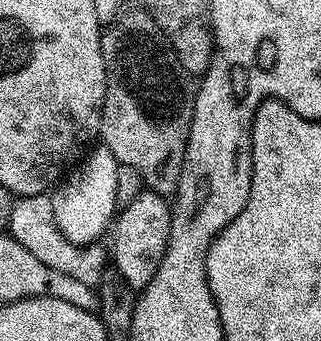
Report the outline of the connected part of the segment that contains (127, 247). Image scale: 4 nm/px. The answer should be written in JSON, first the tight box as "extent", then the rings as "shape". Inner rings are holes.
{"extent":[112,189,171,293],"shape":[[[146,189],[140,197],[136,197],[136,201],[132,201],[132,205],[121,208],[113,220],[112,267],[136,293],[141,293],[148,281],[156,277],[156,269],[160,269],[160,261],[168,245],[171,210],[171,204],[163,196]]]}

